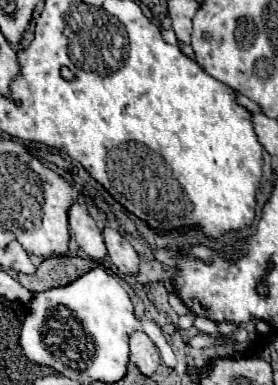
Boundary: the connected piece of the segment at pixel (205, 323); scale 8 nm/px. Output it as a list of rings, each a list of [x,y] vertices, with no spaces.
[[[197,316],[194,321],[194,326],[199,331],[201,331],[205,334],[208,334],[210,336],[214,336],[215,338],[216,338],[216,336],[220,335],[220,332],[218,330],[216,323],[206,317]]]

